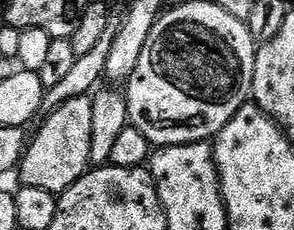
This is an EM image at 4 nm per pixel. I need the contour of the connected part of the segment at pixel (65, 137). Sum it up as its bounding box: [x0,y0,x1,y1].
[17,96,93,196]

